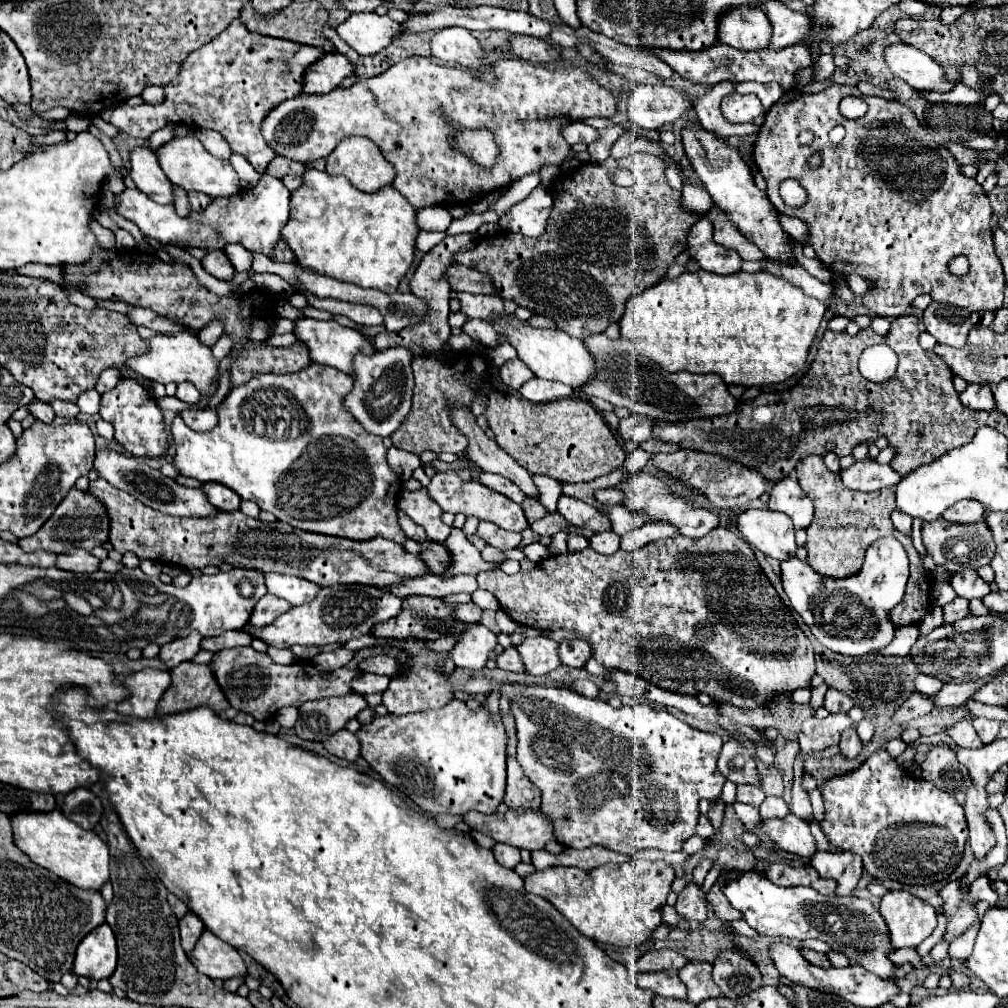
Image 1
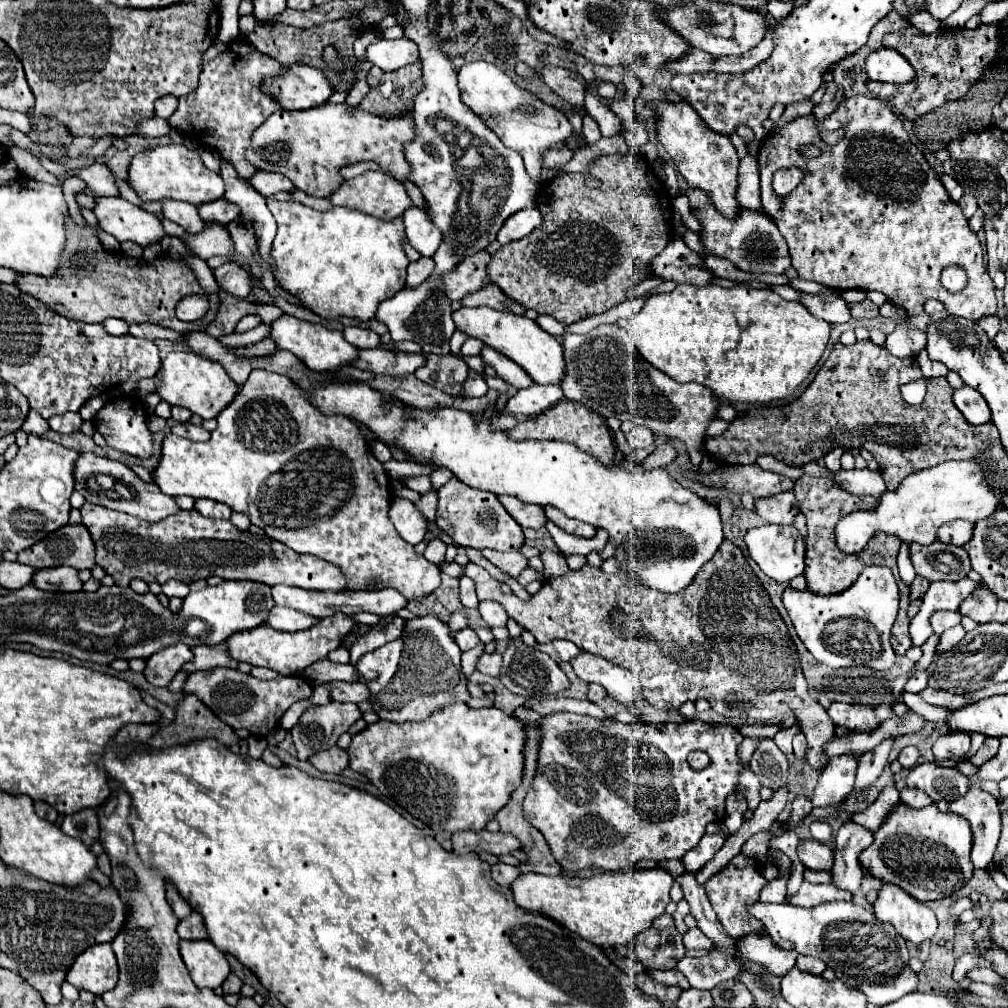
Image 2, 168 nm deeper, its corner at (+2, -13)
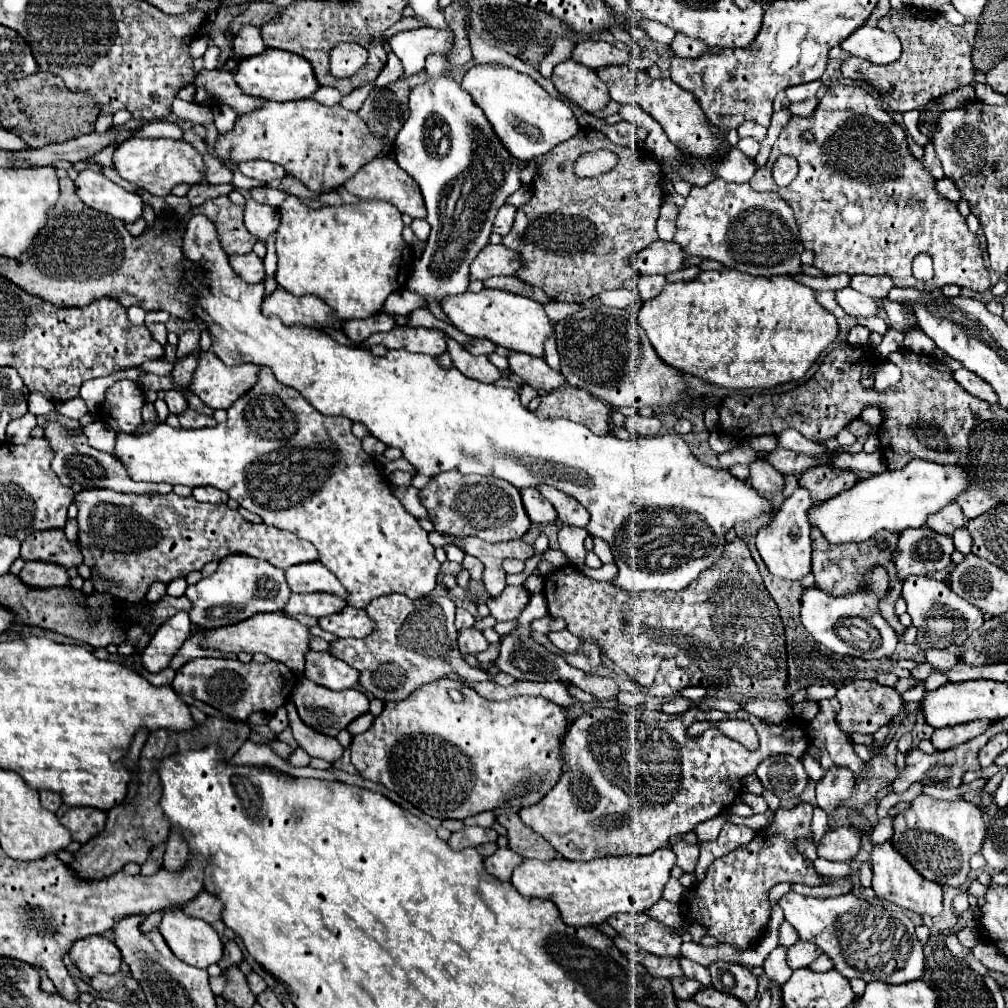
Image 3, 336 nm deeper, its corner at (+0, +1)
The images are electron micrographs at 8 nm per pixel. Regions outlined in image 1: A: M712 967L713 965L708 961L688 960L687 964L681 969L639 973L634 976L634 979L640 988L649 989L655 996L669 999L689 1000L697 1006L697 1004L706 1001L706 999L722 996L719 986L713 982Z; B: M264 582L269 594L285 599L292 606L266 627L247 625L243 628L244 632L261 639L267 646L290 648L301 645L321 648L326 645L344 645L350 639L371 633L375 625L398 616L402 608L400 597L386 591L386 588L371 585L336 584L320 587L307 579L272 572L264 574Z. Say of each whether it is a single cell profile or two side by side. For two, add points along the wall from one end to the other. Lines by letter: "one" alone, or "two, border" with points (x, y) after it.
A: two, border (678, 970), (678, 978), (686, 987), (687, 999)
B: two, border (320, 587), (317, 594), (308, 602), (292, 606)

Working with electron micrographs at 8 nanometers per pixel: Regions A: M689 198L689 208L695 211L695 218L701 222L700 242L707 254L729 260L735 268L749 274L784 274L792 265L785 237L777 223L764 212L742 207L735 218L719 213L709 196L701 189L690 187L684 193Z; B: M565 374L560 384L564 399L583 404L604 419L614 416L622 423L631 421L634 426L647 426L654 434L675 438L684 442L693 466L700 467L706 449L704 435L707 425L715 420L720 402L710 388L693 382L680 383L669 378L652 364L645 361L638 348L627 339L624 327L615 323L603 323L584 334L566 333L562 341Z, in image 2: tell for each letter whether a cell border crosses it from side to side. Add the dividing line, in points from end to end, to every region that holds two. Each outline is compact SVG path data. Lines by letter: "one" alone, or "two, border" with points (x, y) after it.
A: one
B: one

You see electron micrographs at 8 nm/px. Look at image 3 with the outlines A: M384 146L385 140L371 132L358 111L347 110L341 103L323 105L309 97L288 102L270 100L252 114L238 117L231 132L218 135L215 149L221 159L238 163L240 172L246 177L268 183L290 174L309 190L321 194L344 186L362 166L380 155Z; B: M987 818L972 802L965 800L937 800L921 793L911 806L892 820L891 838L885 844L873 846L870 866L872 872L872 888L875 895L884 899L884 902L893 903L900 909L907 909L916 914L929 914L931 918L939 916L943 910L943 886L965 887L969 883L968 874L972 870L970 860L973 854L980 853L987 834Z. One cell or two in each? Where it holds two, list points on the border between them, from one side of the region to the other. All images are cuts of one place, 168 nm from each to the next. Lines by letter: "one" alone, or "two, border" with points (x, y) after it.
A: two, border (238, 163), (249, 159), (263, 159), (278, 163), (287, 173)
B: two, border (889, 841), (892, 847), (920, 875), (932, 882), (938, 883), (941, 887)

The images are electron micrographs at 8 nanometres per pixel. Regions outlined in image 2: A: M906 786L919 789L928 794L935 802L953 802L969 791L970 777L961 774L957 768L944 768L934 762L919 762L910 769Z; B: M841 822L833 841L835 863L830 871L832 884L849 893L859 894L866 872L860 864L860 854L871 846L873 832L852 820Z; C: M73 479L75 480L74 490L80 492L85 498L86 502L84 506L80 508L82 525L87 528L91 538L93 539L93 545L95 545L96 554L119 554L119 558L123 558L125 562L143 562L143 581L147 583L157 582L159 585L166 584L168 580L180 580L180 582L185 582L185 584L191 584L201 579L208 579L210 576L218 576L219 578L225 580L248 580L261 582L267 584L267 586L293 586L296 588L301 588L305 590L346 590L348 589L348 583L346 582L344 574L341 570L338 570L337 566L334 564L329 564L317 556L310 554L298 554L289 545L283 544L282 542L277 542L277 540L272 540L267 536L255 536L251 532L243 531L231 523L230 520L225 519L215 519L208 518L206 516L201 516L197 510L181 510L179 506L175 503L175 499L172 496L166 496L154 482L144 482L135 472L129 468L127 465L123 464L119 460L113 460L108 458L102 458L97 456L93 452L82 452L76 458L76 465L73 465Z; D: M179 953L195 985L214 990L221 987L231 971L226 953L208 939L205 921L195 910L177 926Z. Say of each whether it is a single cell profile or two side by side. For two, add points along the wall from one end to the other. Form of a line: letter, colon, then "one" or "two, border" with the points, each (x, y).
A: one
B: one
C: two, border (86, 502), (117, 509), (147, 521), (159, 521), (175, 513), (179, 508)
D: two, border (180, 939), (194, 939), (207, 939)

